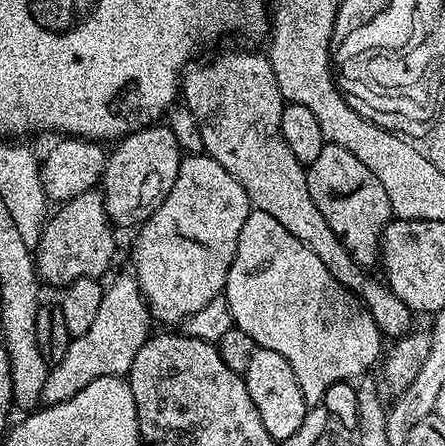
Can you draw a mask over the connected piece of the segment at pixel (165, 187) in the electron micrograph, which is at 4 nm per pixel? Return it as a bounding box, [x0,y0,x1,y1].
[102,123,184,230]

